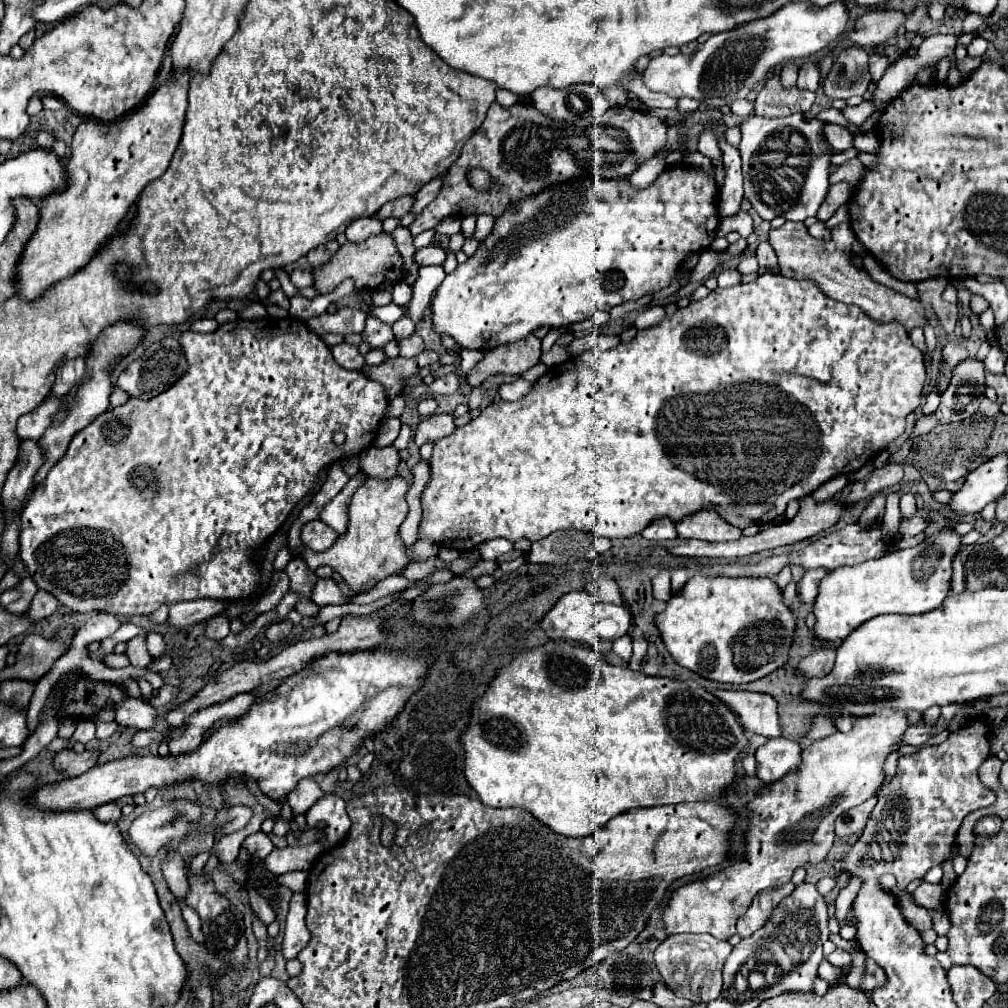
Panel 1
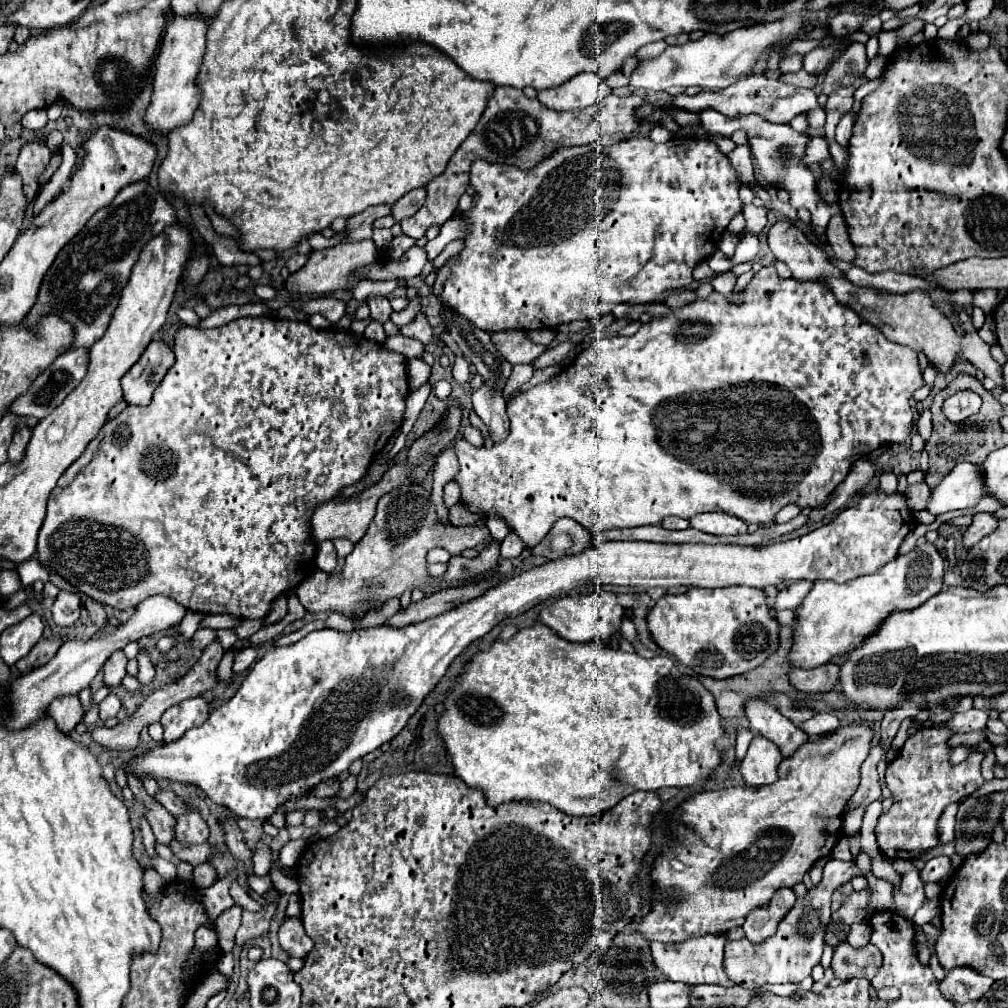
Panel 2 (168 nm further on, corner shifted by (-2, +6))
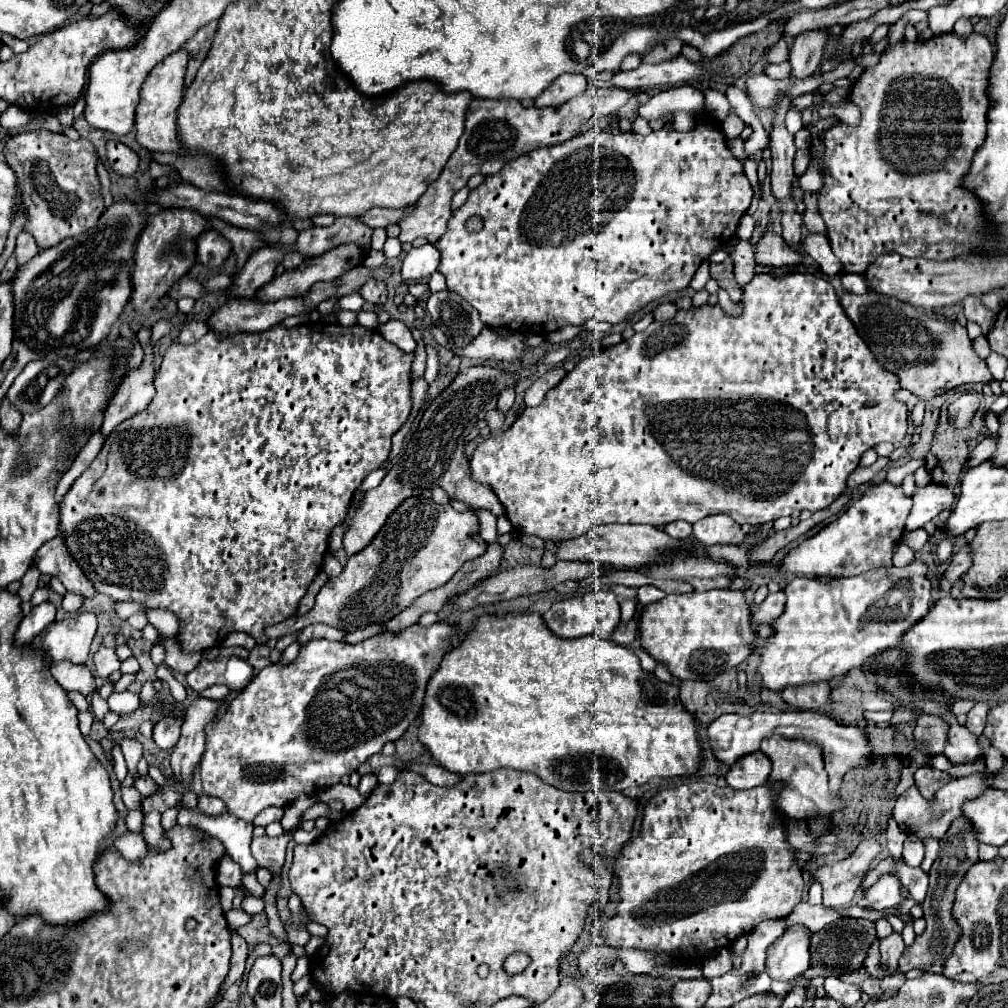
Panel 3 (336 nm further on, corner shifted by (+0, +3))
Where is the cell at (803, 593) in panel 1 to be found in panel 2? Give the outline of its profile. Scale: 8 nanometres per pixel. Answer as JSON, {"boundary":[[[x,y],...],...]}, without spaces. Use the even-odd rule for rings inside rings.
{"boundary":[[[796,580],[796,582],[792,582],[788,588],[778,592],[776,602],[774,602],[772,608],[774,610],[786,610],[786,608],[796,610],[796,608],[800,608],[802,600],[806,598],[806,594],[810,592],[812,586],[814,586],[814,582],[810,582],[810,580]]]}

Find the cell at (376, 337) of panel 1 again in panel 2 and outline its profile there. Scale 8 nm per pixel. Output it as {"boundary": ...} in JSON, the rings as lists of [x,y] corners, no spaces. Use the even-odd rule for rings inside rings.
{"boundary":[[[372,296],[372,298],[368,298],[368,306],[370,306],[370,320],[380,322],[380,324],[386,324],[390,320],[392,308],[390,308],[388,298]]]}

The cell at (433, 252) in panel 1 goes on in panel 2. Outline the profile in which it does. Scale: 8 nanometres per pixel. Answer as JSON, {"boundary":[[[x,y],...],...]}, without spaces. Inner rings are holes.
{"boundary":[[[412,246],[400,260],[386,260],[386,264],[374,264],[374,268],[370,268],[370,272],[366,272],[364,278],[370,280],[396,280],[396,278],[414,278],[422,272],[422,268],[426,266],[428,256],[426,250],[420,246]]]}

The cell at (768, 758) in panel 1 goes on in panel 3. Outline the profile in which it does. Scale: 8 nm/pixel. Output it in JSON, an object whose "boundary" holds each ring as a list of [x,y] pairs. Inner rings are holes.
{"boundary":[[[760,751],[750,753],[730,767],[730,771],[726,773],[726,781],[734,789],[752,789],[766,783],[770,767],[772,763],[766,755],[762,755]]]}

